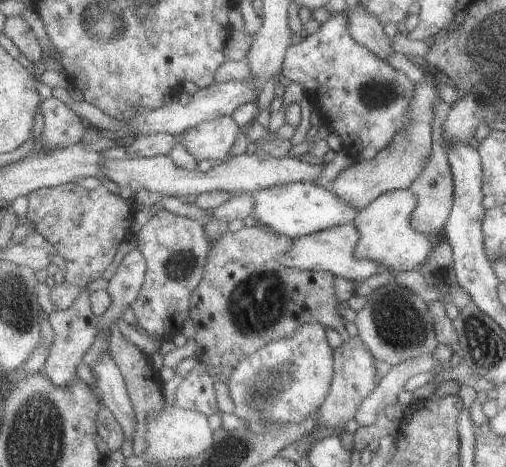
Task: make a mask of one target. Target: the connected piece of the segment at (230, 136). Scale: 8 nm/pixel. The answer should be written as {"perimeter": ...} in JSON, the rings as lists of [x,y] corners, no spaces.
{"perimeter":[[[222,116],[187,129],[179,139],[198,159],[212,159],[215,163],[228,158],[240,137],[242,127],[232,116]]]}

